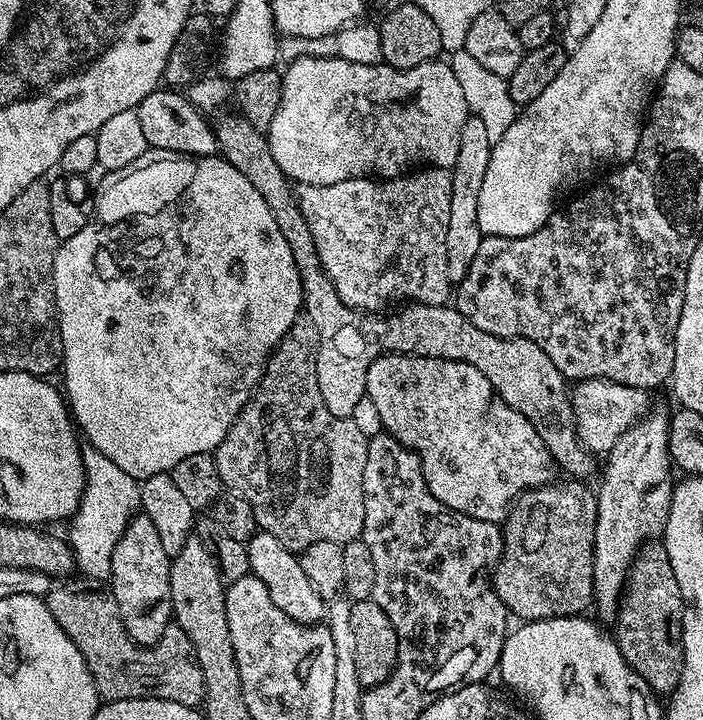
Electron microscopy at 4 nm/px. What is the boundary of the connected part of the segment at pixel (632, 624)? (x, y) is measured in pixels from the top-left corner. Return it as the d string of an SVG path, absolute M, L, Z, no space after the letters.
M645 543L628 569L627 584L614 620L614 639L626 662L657 694L671 694L684 670L682 618L684 599L663 543Z

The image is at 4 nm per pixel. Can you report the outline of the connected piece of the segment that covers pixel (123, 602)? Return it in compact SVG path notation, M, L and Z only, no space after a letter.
M143 514L133 515L126 526L126 530L118 538L118 542L112 551L112 574L110 577L110 585L111 584L112 588L110 587L110 595L120 608L120 617L124 620L124 629L129 638L133 640L137 646L152 645L159 640L165 639L166 632L164 632L164 630L167 628L168 624L170 626L170 621L173 619L172 599L170 598L170 557L166 554L166 550L162 550L162 542L158 539L158 530L154 530L154 522L150 522L148 516Z

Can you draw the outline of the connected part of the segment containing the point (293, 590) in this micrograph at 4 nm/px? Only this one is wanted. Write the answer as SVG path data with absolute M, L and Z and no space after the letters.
M259 530L246 541L246 549L251 575L264 583L278 610L282 610L291 620L297 620L299 624L315 624L325 619L326 602L314 590L314 586L310 586L310 578L306 578L305 572L302 571L297 553L286 550L286 546L282 546L282 542L274 538L274 534Z

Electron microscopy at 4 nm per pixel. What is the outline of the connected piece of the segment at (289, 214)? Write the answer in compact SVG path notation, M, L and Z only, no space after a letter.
M272 164L264 169L259 180L257 190L258 194L262 194L262 198L266 198L266 202L270 206L270 214L274 214L274 222L278 222L278 230L282 230L282 238L286 238L286 242L290 246L290 254L294 254L294 262L296 269L300 271L300 291L302 293L302 308L308 312L307 323L310 325L313 332L316 334L316 373L318 374L318 390L322 394L322 402L326 406L326 410L330 410L330 414L337 418L350 418L354 414L354 406L366 395L368 387L366 386L366 378L368 377L368 368L373 362L373 359L381 354L411 354L414 356L429 356L430 358L438 358L439 360L457 360L458 362L466 362L470 366L474 366L482 375L490 382L490 386L502 398L502 402L506 402L506 406L510 406L514 410L518 410L518 414L522 414L522 418L526 418L530 422L530 426L534 426L534 430L538 430L538 438L542 438L542 442L546 446L546 450L551 454L553 461L557 465L560 464L569 472L568 476L572 478L588 478L592 472L593 453L589 452L583 444L580 443L580 433L576 426L576 416L572 412L572 397L570 395L570 384L565 376L560 373L558 366L554 366L554 362L550 362L550 354L546 354L546 350L542 350L542 346L538 346L534 342L530 342L521 336L495 336L494 334L486 334L482 330L478 330L478 326L474 326L474 322L470 322L455 306L448 304L439 304L438 306L430 306L429 304L413 304L405 303L399 309L400 316L388 316L392 314L365 314L357 312L355 308L347 308L338 298L338 294L334 290L334 286L330 282L330 278L324 272L324 267L320 264L320 259L316 253L314 246L314 238L310 234L310 226L306 226L306 218L302 214L297 197L294 192L291 192L293 185L290 183L288 176L280 166Z

